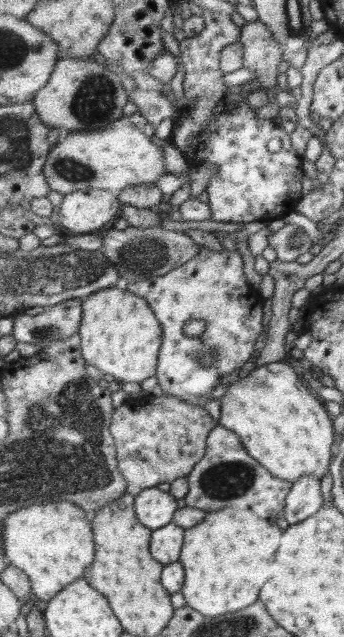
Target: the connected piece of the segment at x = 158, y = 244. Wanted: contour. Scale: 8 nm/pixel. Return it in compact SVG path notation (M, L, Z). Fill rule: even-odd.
M129 225L125 230L110 229L103 232L100 251L115 264L123 285L129 282L141 282L145 278L163 277L167 271L181 266L194 257L199 245L187 234L163 230L161 227L141 228Z

